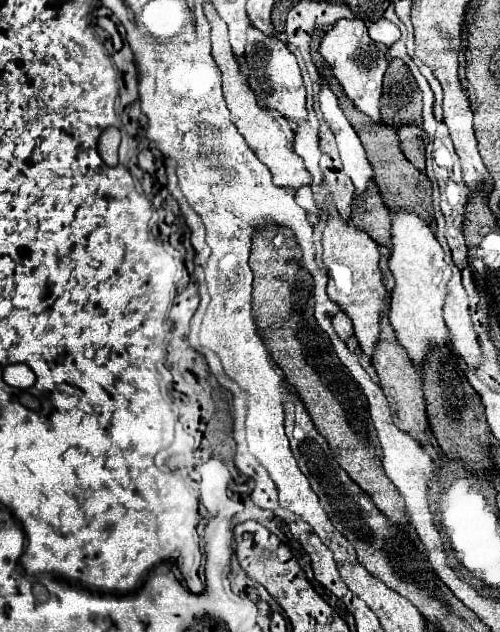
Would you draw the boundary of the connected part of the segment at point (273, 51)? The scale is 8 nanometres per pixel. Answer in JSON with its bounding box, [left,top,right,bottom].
[246,27,306,121]

